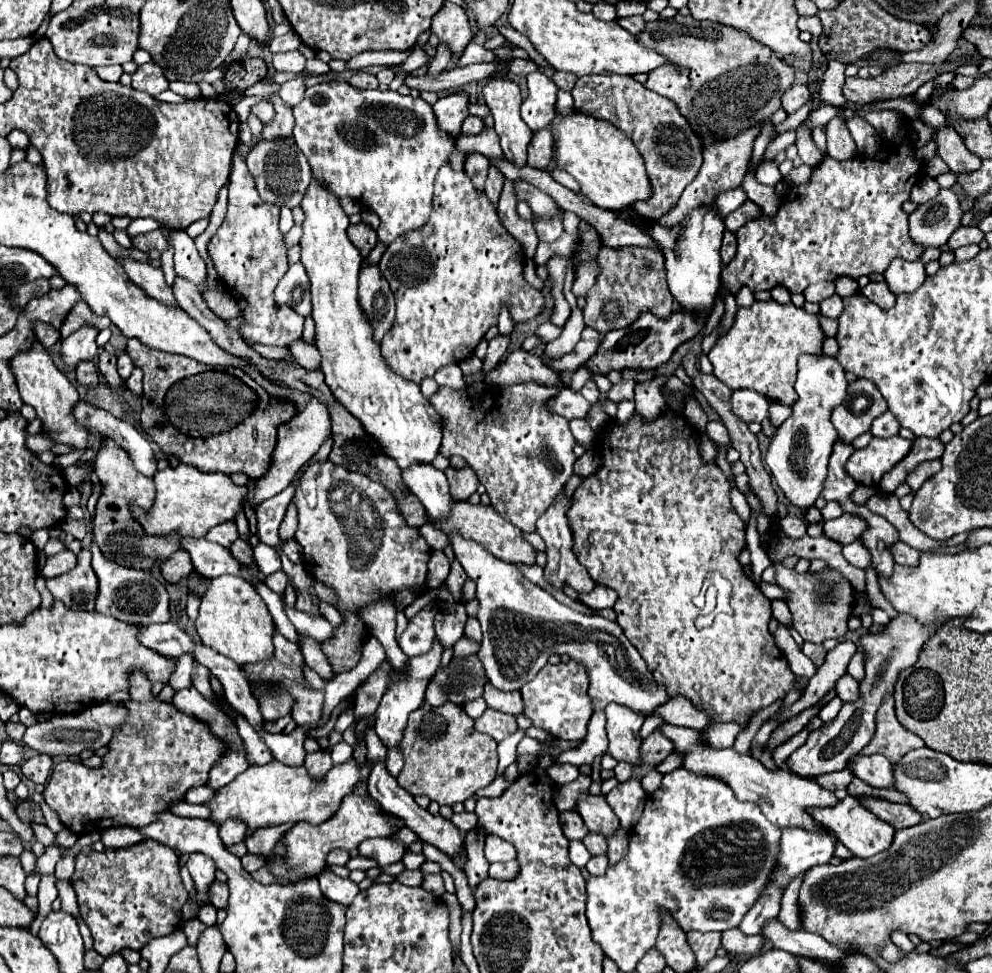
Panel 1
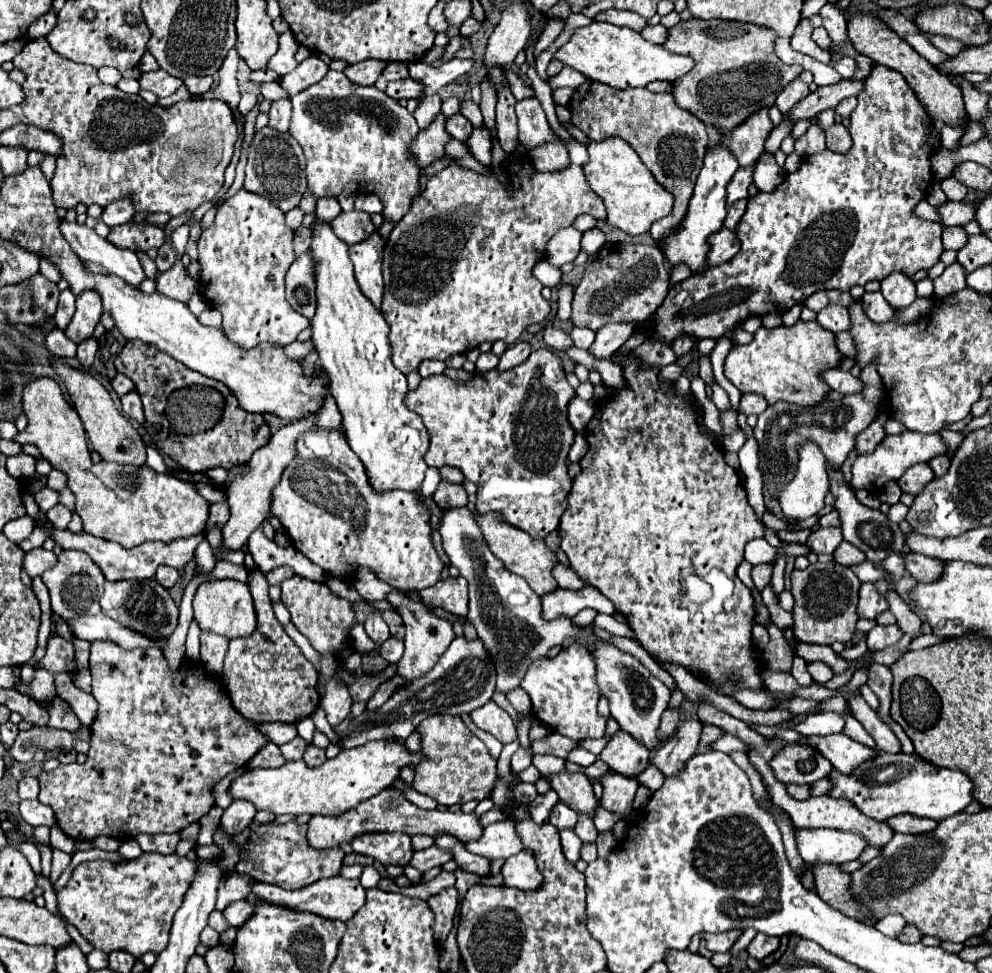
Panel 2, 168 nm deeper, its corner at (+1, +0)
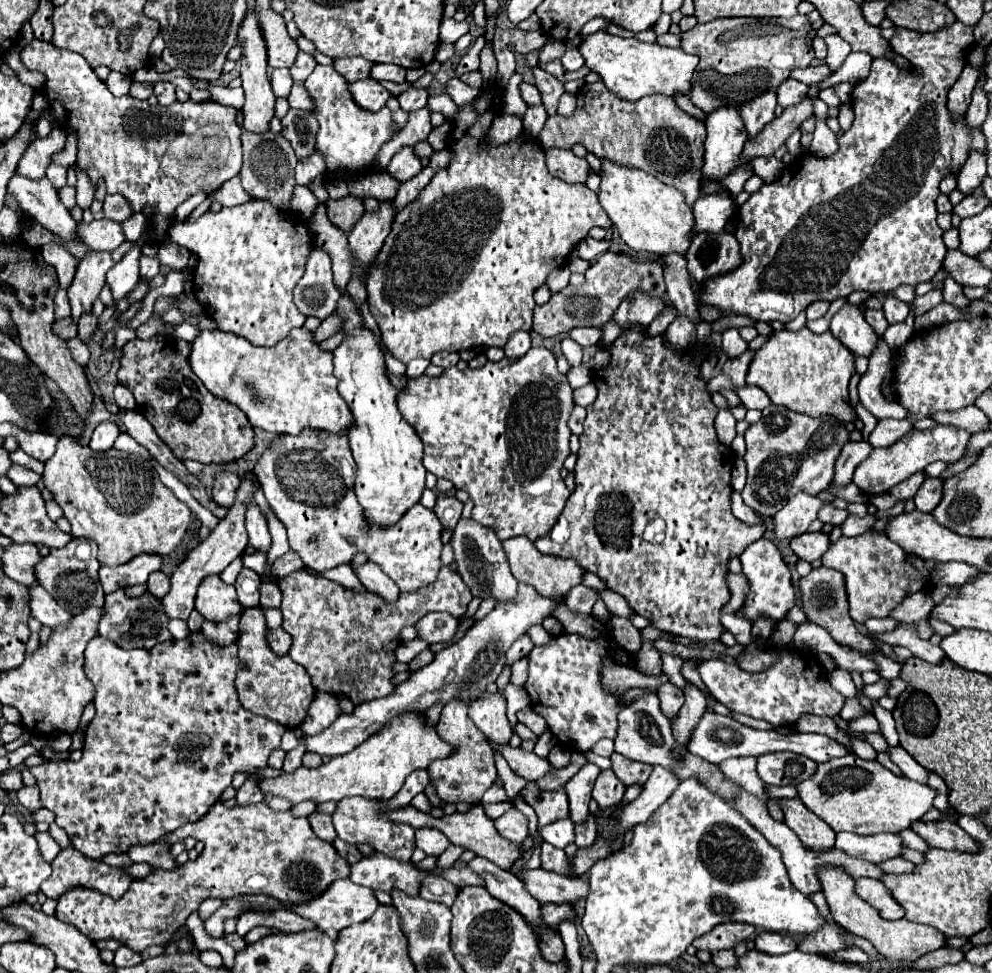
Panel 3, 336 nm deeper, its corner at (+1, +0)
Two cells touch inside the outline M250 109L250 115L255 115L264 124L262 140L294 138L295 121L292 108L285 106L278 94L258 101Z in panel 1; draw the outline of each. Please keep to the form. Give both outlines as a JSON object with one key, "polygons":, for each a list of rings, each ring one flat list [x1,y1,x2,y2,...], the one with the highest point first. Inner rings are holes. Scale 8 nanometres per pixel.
{"polygons":[[[278,94,268,96,267,99,270,103,273,103,273,107,276,110,276,116,272,124,263,126,262,140,294,138,293,128,295,127,295,121,292,108,285,106]],[[268,99,258,101,250,109,250,115,255,115,264,125,272,124,273,119,275,119,276,110,273,107,273,103,270,103]]]}

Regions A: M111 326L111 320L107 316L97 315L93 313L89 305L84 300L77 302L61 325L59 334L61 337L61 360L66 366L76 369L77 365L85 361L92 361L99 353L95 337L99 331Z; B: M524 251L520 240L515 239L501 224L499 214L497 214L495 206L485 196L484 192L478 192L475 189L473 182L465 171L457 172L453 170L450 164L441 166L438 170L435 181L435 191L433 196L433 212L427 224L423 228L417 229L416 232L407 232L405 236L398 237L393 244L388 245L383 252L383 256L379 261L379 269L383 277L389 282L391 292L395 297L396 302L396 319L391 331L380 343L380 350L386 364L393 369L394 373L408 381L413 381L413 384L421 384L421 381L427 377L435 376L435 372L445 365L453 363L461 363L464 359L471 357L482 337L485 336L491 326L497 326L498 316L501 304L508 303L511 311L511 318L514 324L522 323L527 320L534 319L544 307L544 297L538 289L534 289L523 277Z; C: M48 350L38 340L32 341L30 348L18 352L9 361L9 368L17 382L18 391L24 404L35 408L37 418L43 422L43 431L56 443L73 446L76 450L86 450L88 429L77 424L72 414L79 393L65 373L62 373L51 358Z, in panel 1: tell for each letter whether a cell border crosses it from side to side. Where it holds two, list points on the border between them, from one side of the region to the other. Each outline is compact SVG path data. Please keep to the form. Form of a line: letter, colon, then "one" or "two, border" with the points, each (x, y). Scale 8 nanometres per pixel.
A: two, border (98, 331), (91, 325), (84, 325), (61, 340)
B: one
C: one

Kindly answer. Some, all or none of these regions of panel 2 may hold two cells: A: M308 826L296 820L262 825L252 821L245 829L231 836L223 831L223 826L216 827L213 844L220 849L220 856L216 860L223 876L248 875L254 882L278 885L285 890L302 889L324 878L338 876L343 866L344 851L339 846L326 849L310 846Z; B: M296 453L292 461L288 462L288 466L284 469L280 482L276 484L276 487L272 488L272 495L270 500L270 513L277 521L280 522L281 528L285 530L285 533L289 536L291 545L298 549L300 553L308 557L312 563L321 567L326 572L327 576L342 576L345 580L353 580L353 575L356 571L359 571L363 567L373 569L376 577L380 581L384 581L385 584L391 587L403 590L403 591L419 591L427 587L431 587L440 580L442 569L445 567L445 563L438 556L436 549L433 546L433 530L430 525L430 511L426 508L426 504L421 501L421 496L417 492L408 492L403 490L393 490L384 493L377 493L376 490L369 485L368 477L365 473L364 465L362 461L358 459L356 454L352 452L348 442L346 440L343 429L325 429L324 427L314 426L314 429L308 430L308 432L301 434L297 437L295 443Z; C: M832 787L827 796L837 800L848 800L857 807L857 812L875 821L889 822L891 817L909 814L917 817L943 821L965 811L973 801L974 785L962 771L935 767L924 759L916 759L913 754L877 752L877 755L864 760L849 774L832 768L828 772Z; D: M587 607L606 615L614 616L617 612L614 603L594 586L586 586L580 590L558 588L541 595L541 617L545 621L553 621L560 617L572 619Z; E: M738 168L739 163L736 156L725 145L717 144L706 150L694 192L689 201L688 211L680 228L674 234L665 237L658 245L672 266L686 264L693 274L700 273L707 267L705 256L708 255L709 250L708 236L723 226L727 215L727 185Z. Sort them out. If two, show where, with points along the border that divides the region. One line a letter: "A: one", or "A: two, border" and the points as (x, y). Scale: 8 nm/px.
A: one
B: one
C: one
D: one
E: one

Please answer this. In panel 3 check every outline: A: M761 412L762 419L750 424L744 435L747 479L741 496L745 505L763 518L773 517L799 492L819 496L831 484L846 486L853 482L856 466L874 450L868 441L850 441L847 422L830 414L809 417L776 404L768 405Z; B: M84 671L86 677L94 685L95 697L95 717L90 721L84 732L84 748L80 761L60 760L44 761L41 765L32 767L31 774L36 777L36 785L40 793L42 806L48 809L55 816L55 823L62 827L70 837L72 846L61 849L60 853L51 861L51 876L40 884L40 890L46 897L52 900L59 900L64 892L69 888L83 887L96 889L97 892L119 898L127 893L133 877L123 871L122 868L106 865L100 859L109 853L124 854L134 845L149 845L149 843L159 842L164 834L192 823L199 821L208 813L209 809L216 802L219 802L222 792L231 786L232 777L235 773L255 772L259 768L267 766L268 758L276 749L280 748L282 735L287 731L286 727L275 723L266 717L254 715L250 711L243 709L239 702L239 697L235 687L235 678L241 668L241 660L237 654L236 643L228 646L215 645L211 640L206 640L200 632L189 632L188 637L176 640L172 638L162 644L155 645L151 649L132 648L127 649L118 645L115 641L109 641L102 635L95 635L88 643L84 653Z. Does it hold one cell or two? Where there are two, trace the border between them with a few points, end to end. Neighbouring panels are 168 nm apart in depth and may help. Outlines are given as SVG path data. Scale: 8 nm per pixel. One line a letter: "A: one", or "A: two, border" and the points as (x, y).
A: two, border (849, 441), (843, 445), (836, 457), (833, 483)
B: two, border (72, 848), (76, 848), (89, 858), (99, 860)

